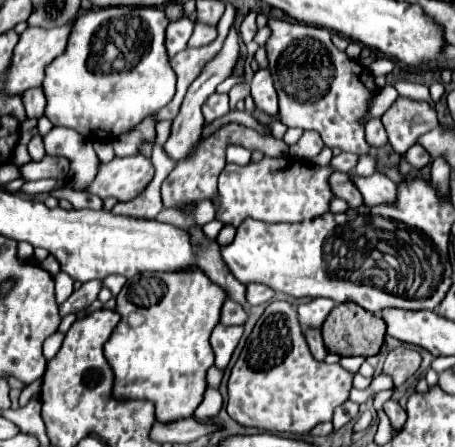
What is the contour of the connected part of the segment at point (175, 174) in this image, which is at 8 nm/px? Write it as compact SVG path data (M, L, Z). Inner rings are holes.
M234 122L226 124L220 130L216 130L214 134L210 134L200 144L200 148L196 150L196 154L192 158L180 160L176 164L176 168L170 172L170 176L164 180L164 184L162 184L162 202L164 202L164 208L192 206L192 204L198 204L202 200L212 200L218 206L218 188L216 188L216 182L218 182L218 176L220 176L222 168L226 166L226 148L230 144L248 148L250 152L260 150L268 158L284 158L284 156L288 156L288 148L290 148L284 140L278 140L278 138L272 138L272 136L262 136L256 130L246 128L242 124L234 124Z

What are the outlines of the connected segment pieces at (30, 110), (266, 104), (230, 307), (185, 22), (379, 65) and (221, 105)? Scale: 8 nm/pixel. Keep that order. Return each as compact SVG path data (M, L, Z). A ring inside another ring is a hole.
M42 88L28 90L26 94L22 94L22 104L26 108L28 118L42 118L44 116L44 106L46 106L46 98L44 98Z
M260 68L254 74L250 88L252 88L252 98L254 98L256 108L270 114L270 116L276 116L278 114L278 98L276 98L276 90L272 84L270 70Z
M226 300L224 306L222 306L222 316L220 316L220 322L222 324L244 324L246 322L246 312L242 310L242 306L238 306L236 302L232 300Z
M182 18L166 28L166 50L170 58L174 58L174 54L188 48L192 30L194 30L194 22L190 22L188 18Z
M383 56L380 59L374 61L370 65L369 70L374 77L385 76L394 69L395 65L396 62L393 59Z
M216 92L206 100L206 106L202 108L202 114L204 114L208 124L222 118L222 116L226 116L228 112L230 112L228 94L216 94Z

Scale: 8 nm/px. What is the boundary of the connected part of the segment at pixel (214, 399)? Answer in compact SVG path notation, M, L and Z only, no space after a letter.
M206 388L204 400L196 408L194 416L200 418L200 420L208 420L208 418L214 418L220 412L220 408L222 408L222 396L220 396L218 388Z

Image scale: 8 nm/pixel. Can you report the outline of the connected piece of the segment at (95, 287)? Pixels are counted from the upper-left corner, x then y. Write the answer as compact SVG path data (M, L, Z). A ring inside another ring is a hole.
M86 282L82 284L78 290L74 290L74 294L58 308L60 316L68 316L68 314L78 314L84 308L88 308L96 298L98 292L102 288L102 282Z

